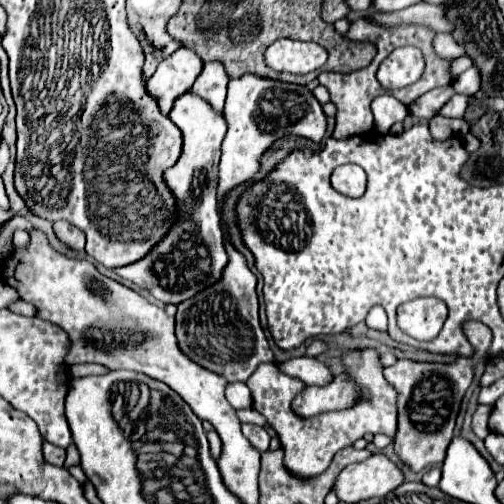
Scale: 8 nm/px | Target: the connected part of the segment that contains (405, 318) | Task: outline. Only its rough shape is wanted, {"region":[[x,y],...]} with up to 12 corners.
{"region":[[415,298],[397,308],[397,326],[417,340],[433,340],[447,306]]}

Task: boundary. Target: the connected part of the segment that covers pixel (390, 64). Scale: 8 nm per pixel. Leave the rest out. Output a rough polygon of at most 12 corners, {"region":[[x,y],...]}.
{"region":[[419,48],[391,52],[377,71],[385,90],[409,86],[423,72]]}

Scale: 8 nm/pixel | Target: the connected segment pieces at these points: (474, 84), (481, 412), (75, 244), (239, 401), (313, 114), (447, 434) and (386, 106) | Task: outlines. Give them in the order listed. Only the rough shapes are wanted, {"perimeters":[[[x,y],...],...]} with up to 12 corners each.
{"perimeters":[[[477,68],[465,70],[453,80],[457,94],[475,96],[479,92]],[[479,406],[473,414],[473,432],[489,436],[487,420],[491,406]],[[55,222],[57,238],[75,252],[85,252],[85,236],[67,222]],[[231,382],[225,388],[229,404],[251,408],[251,394],[245,382]],[[229,82],[219,214],[261,156],[293,134],[319,144],[327,126],[307,86]],[[465,324],[473,356],[399,360],[395,454],[411,472],[445,460],[491,330]],[[391,94],[377,96],[371,108],[379,132],[405,118],[405,106]]]}

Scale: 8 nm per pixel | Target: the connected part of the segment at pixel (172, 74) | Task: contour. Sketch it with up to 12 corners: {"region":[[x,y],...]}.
{"region":[[189,48],[167,56],[147,92],[169,116],[191,90],[203,62]]}

